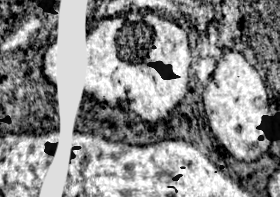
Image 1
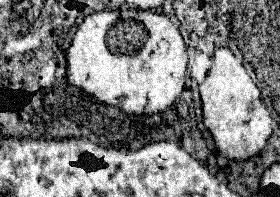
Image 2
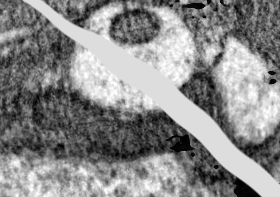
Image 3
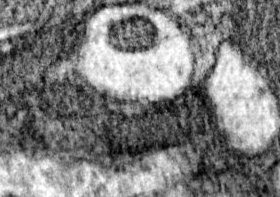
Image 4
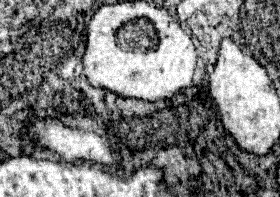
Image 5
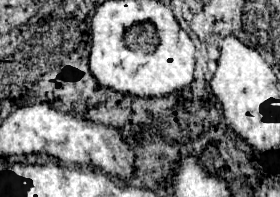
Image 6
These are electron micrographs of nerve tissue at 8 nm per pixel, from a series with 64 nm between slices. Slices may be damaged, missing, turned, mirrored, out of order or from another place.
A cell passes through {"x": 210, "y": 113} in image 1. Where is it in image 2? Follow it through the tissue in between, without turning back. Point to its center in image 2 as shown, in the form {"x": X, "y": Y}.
{"x": 236, "y": 116}

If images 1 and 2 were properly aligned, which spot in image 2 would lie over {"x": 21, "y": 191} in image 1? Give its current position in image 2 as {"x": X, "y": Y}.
{"x": 34, "y": 192}

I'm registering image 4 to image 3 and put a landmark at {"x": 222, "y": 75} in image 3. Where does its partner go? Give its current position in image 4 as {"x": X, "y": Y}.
{"x": 212, "y": 91}

